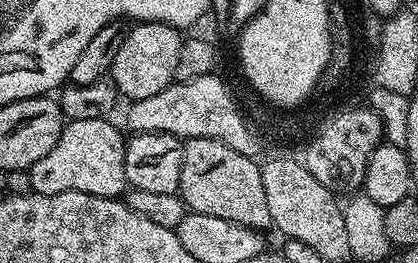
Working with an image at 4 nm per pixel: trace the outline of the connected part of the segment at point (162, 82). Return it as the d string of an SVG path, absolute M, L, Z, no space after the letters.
M142 21L134 24L132 28L126 32L108 76L112 77L122 98L129 97L130 102L135 102L147 99L150 95L159 95L159 91L173 84L179 67L183 37L172 25L164 25L158 21Z

